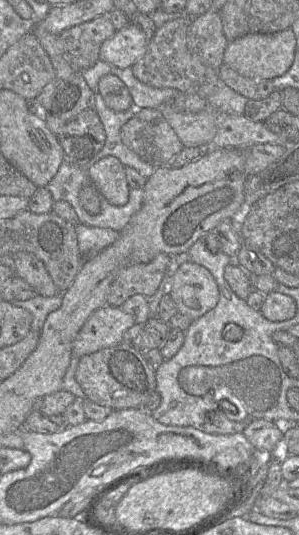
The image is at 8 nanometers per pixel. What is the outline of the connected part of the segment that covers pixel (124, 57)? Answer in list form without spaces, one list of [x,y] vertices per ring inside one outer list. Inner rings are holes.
[[[129,23],[102,43],[99,60],[121,69],[131,67],[145,54],[148,43],[145,33]]]

